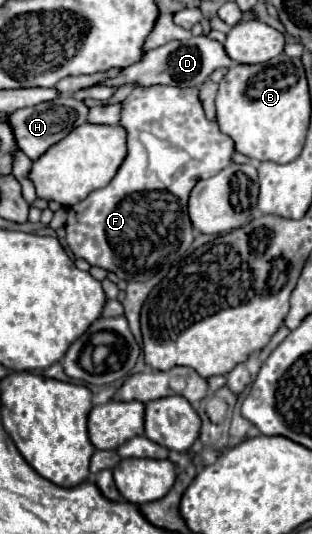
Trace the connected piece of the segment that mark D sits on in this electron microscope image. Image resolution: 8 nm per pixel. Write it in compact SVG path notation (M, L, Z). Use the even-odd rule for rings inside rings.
M191 37L185 41L169 41L157 49L149 49L139 63L133 63L131 67L123 69L117 77L109 77L105 81L99 81L97 85L103 87L123 87L123 85L135 85L135 87L153 87L153 85L171 85L171 87L199 87L209 79L209 75L217 67L229 67L231 59L227 59L227 53L223 51L223 45L217 41L211 41L209 37Z

